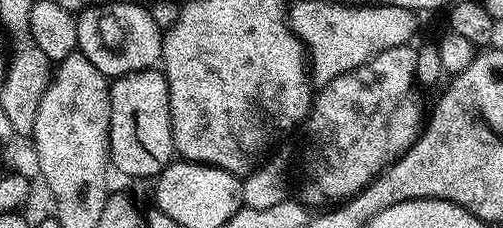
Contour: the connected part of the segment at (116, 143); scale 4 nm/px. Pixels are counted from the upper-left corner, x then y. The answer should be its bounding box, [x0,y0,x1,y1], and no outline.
[108,67,174,180]

